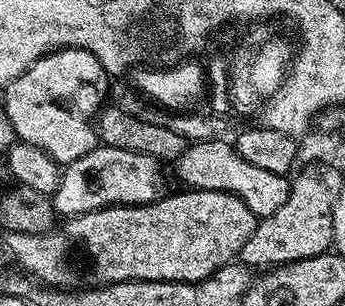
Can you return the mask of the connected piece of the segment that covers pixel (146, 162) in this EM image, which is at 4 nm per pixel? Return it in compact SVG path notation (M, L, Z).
M101 144L79 160L65 165L57 192L51 195L55 213L62 218L75 218L110 206L143 206L163 197L162 170L157 158L140 152L128 152Z

